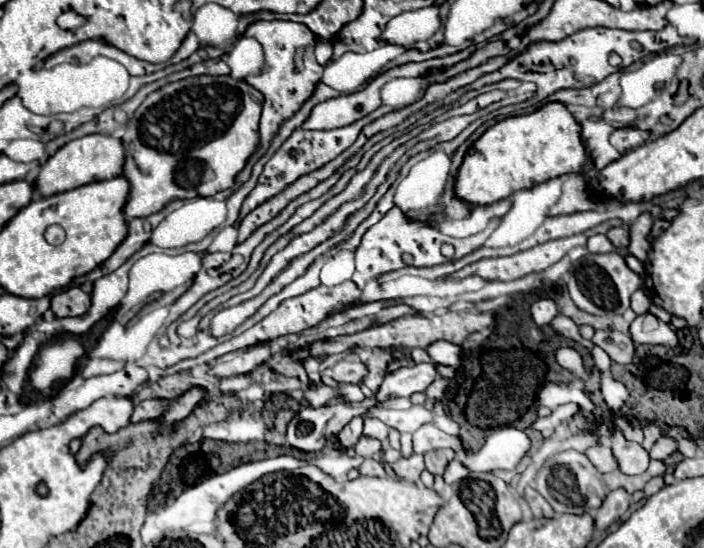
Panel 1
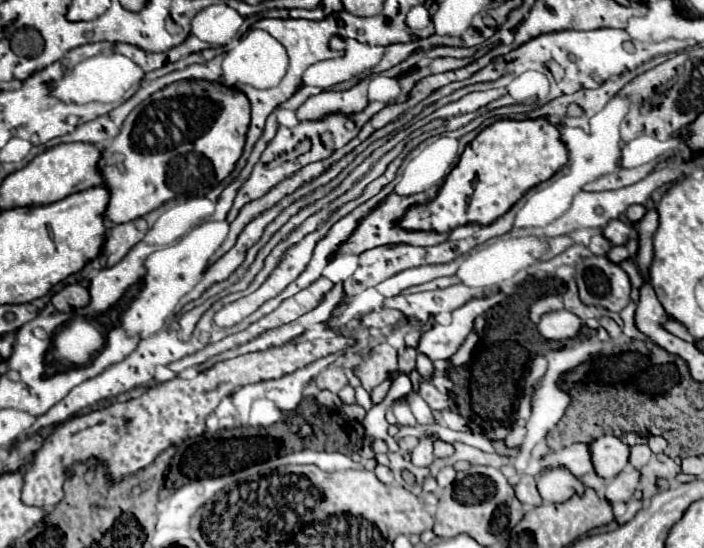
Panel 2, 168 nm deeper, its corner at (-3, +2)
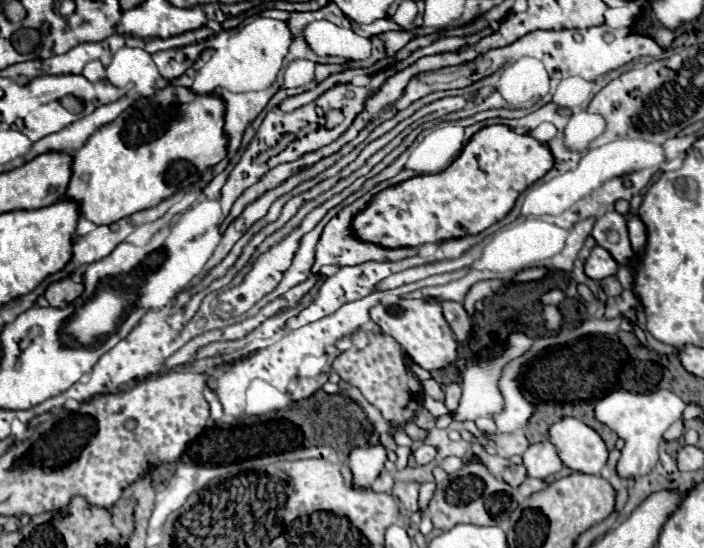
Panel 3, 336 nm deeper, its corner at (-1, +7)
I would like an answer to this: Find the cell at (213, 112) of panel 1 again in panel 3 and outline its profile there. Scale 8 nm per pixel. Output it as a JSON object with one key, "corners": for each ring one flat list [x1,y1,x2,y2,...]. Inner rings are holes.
{"corners":[[166,85,152,97,134,101,114,123,100,127,84,145,74,153,72,181,66,197,72,197,82,211,82,217,96,225,110,225,136,211,156,207,176,189,188,189,202,179,202,173,226,159,230,137,224,131,226,103,218,95,198,95,192,89]]}

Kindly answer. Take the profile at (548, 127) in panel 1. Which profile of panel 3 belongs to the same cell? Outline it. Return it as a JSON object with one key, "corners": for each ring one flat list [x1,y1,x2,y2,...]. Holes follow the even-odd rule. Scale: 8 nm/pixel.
{"corners":[[488,125,472,135,456,161,438,175,418,175,374,195,370,205,354,221,354,233,382,247,416,247,452,237,476,235,504,219,516,197,554,165,552,151,528,133,516,133,508,125]]}

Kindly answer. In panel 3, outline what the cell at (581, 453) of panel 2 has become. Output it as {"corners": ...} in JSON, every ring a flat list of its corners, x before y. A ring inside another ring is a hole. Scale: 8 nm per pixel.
{"corners":[[550,441,530,445,522,457,524,457,524,467,528,469,528,477,550,479,566,467,558,455,558,449]]}

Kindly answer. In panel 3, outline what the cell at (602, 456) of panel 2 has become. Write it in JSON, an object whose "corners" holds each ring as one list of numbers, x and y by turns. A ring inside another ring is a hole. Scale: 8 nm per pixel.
{"corners":[[564,417,550,427,548,435,568,469,600,475,602,467,606,467,608,447,604,439,580,419]]}

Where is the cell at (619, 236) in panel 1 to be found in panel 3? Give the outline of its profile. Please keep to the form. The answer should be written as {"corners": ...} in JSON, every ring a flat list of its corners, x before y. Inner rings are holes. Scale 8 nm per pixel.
{"corners":[[608,211,602,217,596,219,592,237,600,247,610,251,610,255,616,259,618,265,630,265,634,259,634,251,628,239,628,229,626,229,626,217]]}

